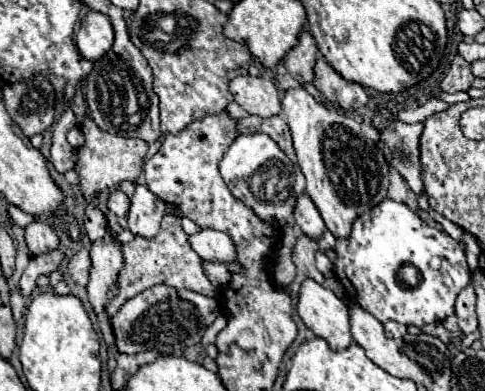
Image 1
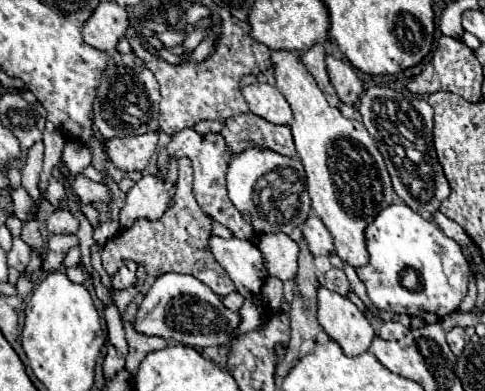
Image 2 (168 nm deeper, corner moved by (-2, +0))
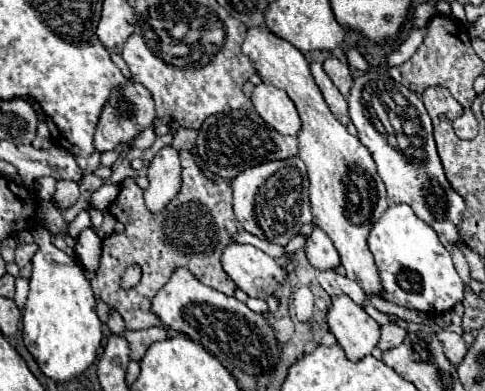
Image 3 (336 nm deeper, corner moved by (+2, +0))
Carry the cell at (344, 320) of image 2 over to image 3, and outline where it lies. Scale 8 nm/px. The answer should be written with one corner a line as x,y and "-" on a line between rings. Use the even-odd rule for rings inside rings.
347,295
333,299
327,313
329,329
345,349
347,359
361,361
379,343
379,323
365,313
365,309

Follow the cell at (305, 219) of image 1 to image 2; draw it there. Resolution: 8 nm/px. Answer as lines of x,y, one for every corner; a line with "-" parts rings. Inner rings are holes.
309,215
309,219
303,223
303,235
313,255
329,255
333,251
333,237
319,217

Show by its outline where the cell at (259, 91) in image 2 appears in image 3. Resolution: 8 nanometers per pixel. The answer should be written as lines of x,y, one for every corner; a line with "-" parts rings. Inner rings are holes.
261,83
255,87
251,101
257,113
281,135
297,135
301,131
301,119
295,103
283,89
275,85

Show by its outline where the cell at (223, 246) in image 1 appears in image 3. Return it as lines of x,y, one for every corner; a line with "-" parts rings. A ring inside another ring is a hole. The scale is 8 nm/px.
231,243
221,255
221,263
235,285
249,297
257,299
267,299
273,295
287,275
287,271
273,257
253,245

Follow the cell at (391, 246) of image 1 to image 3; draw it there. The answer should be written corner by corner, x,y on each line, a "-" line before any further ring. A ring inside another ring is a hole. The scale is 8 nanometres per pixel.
391,203
389,205
389,209
383,213
383,217
371,229
369,249
375,257
377,267
379,267
381,283
385,289
383,297
387,301
391,301
395,305
409,307
409,309
417,309
423,313
431,313
431,315
441,315
443,311
449,311
455,303
463,301
463,281
453,267
451,253
441,245
437,233
425,221
421,221
409,205
405,205
405,203
399,203
399,205

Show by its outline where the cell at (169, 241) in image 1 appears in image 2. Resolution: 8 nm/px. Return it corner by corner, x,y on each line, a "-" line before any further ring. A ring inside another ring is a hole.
189,159
179,161
179,179
177,179
177,195
175,203
171,209
165,211
165,215
157,221
137,221
137,225
123,229
117,239
111,239
105,245
101,253
102,265
108,274
116,271
123,261
131,260
145,269
145,281
141,291
135,295
135,299
129,303
129,315
123,313
123,321
133,321
137,313
137,305
143,297
143,291
147,291
153,281
165,273
183,273
183,275
193,275
201,283
205,283
215,295
223,297
231,291
235,291
233,281
229,275
221,269
221,265
213,259
213,255
207,249
207,239
209,239
209,229
207,225
211,219
201,213
193,193
191,193
191,181
193,181
193,169
189,165

